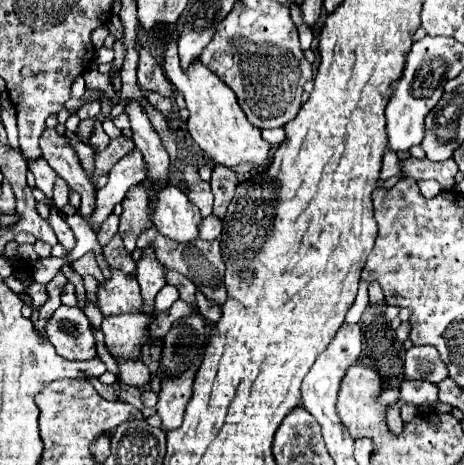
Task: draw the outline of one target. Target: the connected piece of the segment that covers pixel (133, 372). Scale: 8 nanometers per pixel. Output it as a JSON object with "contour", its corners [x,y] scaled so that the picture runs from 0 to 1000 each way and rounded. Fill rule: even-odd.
{"contour":[[[254,774],[254,787],[259,787],[259,822],[293,834],[319,826],[323,800],[306,783],[306,774]]]}

